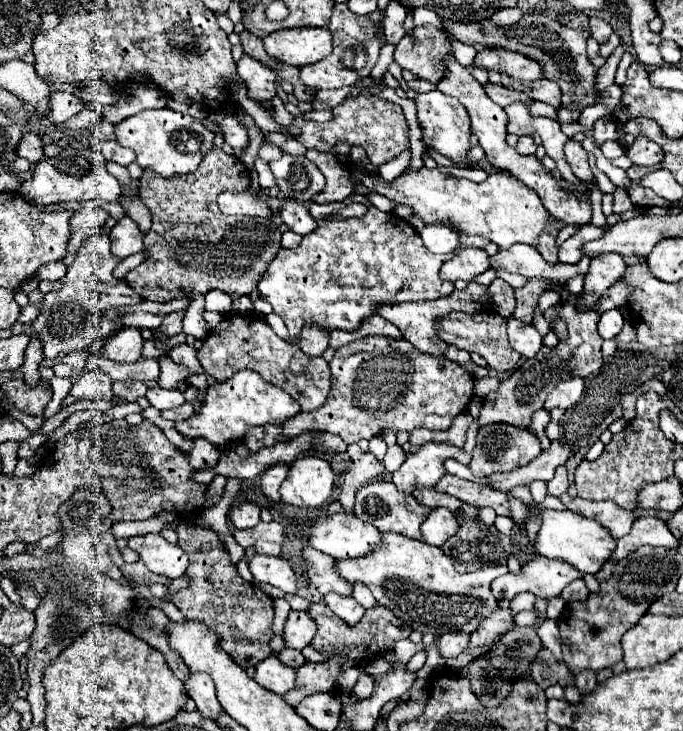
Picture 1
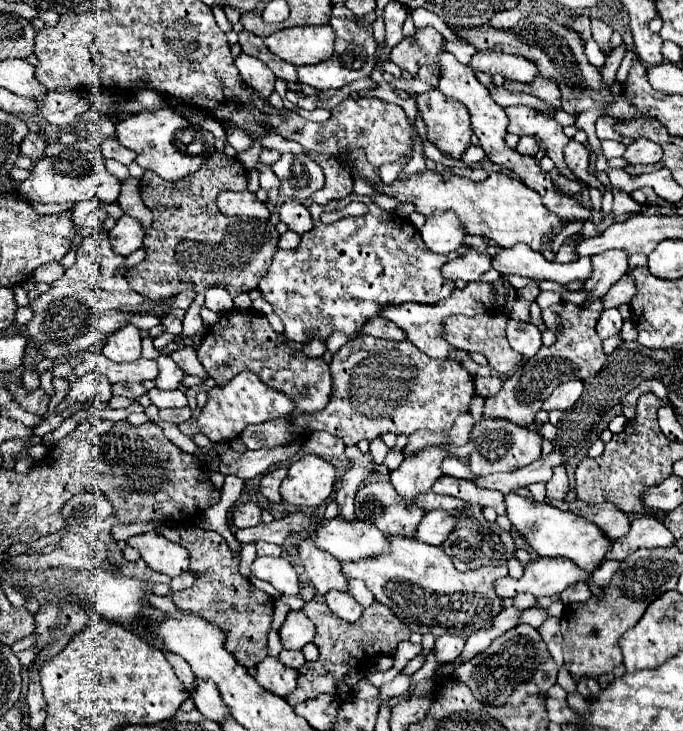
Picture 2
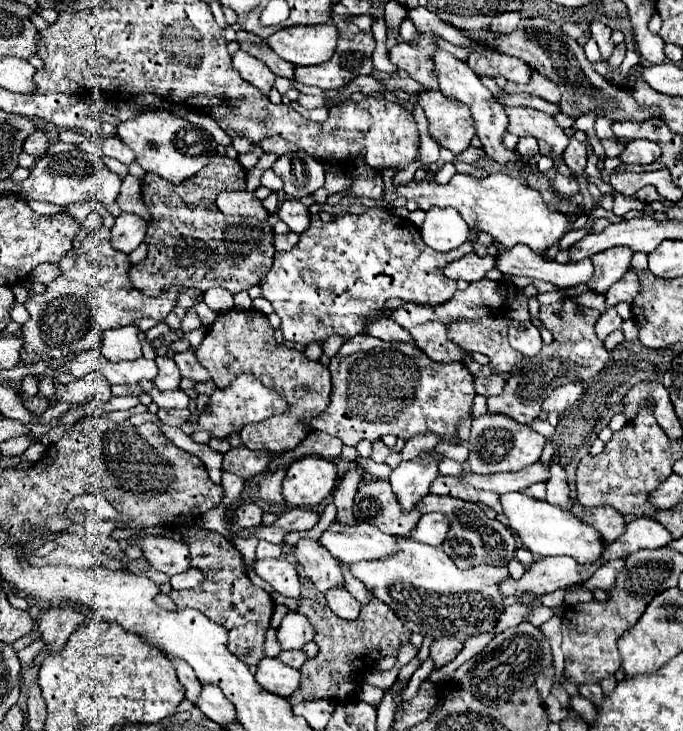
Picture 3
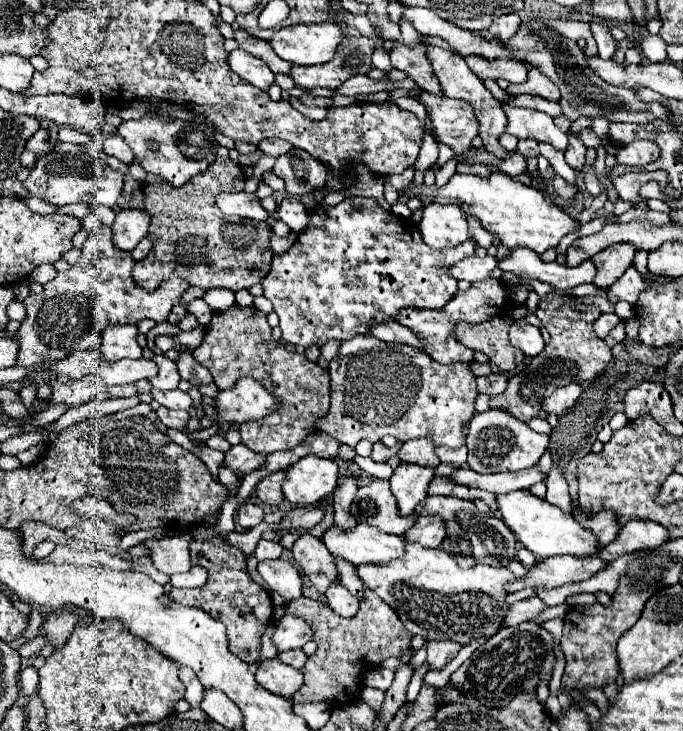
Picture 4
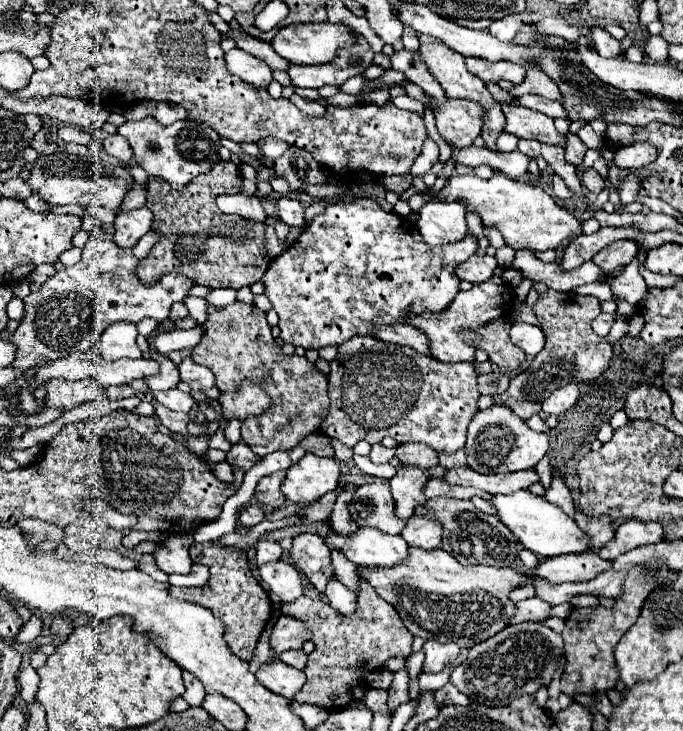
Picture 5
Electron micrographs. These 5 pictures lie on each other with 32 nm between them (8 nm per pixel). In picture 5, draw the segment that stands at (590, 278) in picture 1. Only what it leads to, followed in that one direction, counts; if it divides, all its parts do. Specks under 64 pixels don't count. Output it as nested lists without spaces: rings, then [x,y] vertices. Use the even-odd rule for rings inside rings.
[[[618,240],[618,242],[612,242],[608,248],[600,250],[592,258],[592,262],[598,264],[602,270],[598,282],[610,282],[612,278],[620,276],[624,268],[632,262],[636,252],[638,252],[638,246],[632,240]]]

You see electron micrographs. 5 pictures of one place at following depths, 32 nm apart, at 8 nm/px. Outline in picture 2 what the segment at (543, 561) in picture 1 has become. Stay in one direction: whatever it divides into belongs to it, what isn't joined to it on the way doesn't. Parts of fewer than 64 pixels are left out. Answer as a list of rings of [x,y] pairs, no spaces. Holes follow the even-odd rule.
[[[536,558],[524,566],[522,578],[498,578],[494,582],[494,590],[500,598],[514,598],[520,592],[532,592],[534,596],[556,596],[570,584],[586,580],[588,576],[588,572],[580,572],[580,568],[576,568],[570,560]]]

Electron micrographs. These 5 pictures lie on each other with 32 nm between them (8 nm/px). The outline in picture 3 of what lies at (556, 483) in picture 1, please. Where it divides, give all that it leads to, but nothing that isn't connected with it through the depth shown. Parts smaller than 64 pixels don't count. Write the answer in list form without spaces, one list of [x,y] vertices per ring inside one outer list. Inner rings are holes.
[[[554,466],[552,470],[552,476],[550,480],[546,482],[546,488],[548,488],[548,496],[546,500],[550,504],[556,504],[556,506],[568,506],[570,500],[568,500],[568,482],[566,482],[566,472],[562,466]]]

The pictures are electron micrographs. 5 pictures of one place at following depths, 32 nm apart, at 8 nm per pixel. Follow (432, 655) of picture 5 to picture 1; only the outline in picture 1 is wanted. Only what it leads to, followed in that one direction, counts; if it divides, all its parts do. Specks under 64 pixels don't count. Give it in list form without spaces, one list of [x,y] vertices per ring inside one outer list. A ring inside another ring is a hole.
[[[464,632],[442,634],[440,636],[440,642],[438,642],[438,648],[440,648],[442,658],[444,660],[450,660],[450,658],[458,656],[468,646],[468,640],[470,640],[470,634],[464,634]]]

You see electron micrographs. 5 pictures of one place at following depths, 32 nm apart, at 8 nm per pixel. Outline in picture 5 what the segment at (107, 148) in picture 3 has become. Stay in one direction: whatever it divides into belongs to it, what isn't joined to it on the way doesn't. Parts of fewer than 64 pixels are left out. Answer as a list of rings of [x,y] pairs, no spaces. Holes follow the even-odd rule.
[[[110,134],[104,138],[104,150],[110,154],[110,156],[116,156],[118,160],[122,162],[130,162],[132,160],[132,148],[128,146],[128,142],[124,140],[124,136],[120,134]]]

